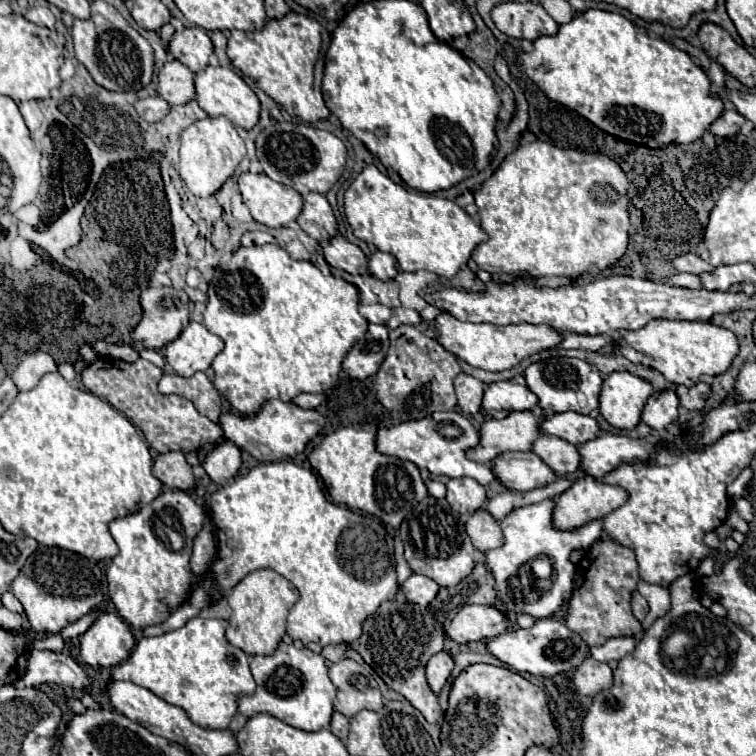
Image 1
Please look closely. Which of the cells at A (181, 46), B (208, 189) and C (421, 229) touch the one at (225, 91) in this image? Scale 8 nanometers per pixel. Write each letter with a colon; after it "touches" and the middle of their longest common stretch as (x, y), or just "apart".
A: touches (202, 69)
B: touches (225, 117)
C: apart

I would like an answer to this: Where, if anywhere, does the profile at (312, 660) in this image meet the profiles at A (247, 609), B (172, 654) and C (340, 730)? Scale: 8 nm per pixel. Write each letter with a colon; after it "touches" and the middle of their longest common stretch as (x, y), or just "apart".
A: touches (268, 653)
B: touches (246, 693)
C: touches (330, 719)

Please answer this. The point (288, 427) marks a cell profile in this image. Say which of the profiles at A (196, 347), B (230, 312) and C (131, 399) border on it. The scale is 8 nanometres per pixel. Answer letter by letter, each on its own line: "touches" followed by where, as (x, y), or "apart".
A: apart
B: touches (261, 407)
C: touches (221, 431)

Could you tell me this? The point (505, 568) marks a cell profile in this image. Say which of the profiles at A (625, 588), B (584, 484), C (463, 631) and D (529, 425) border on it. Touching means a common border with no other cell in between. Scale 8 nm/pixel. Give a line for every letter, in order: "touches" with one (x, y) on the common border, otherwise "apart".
A: touches (573, 582)
B: touches (574, 527)
C: touches (502, 611)
D: apart

